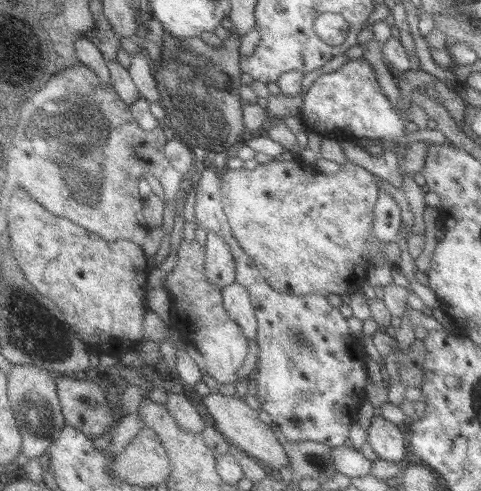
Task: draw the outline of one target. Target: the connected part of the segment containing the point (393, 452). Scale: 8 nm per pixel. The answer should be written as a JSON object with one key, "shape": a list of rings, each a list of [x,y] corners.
{"shape":[[[374,414],[366,430],[366,443],[385,462],[400,462],[405,454],[405,439],[397,425],[387,422],[379,414]]]}

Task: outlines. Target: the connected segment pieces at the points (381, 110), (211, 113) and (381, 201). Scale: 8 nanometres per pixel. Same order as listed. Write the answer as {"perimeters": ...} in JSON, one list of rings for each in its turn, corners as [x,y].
{"perimeters":[[[[363,58],[349,60],[337,70],[322,73],[317,77],[302,97],[298,117],[304,129],[323,137],[327,137],[331,132],[336,134],[340,130],[345,136],[351,134],[360,139],[398,140],[400,148],[405,149],[410,143],[398,112],[392,109],[388,98],[385,98],[383,91],[376,84],[374,72]]],[[[164,32],[161,36],[161,54],[156,63],[151,63],[150,68],[158,90],[160,106],[164,110],[163,121],[173,129],[174,138],[181,140],[188,147],[198,146],[210,151],[227,151],[240,136],[242,125],[242,105],[239,98],[239,76],[242,70],[239,68],[238,48],[239,37],[228,36],[220,47],[207,46],[199,37],[177,38]]],[[[378,186],[378,197],[372,208],[372,234],[377,243],[396,243],[399,236],[399,207],[395,201]]]]}

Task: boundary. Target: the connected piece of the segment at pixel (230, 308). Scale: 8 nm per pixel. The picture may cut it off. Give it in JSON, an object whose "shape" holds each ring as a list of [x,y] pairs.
{"shape":[[[233,282],[221,289],[220,295],[229,319],[240,327],[248,341],[254,340],[256,338],[256,321],[251,301],[249,301],[245,289],[239,286],[239,283]]]}

